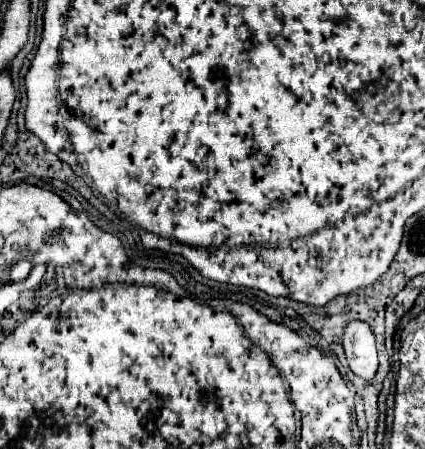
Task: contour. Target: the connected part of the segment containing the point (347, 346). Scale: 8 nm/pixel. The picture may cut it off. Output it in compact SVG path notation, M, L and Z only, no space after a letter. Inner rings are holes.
M351 320L344 329L342 343L351 372L367 382L373 382L379 362L375 336L369 325L361 320Z

